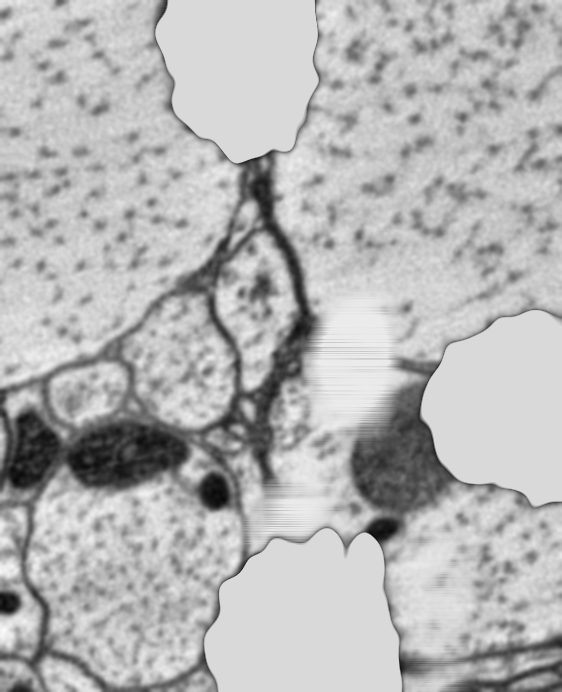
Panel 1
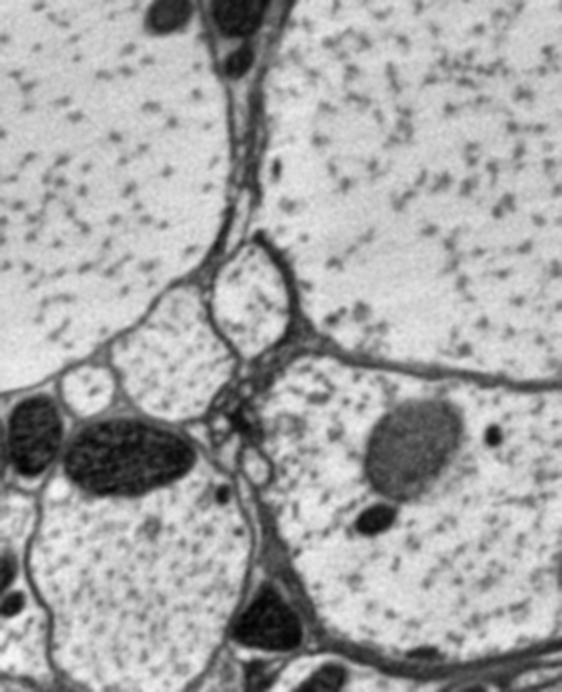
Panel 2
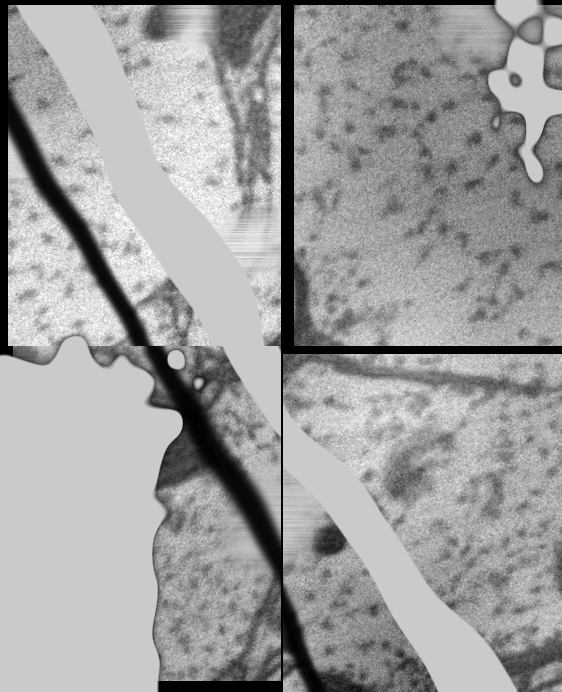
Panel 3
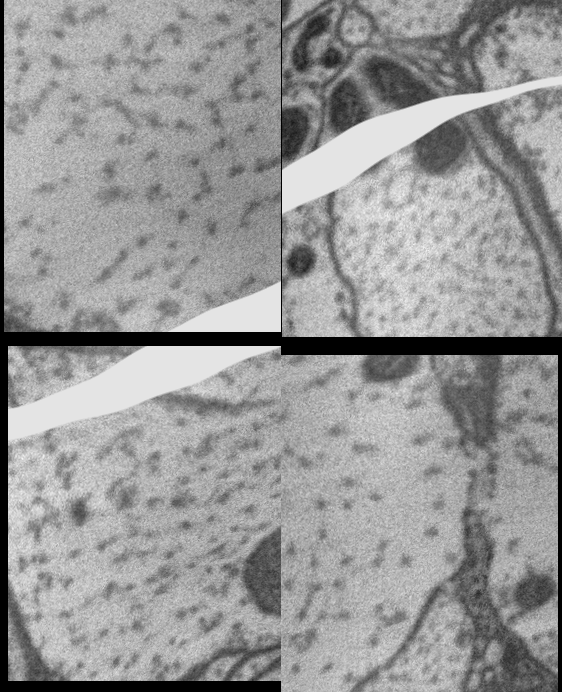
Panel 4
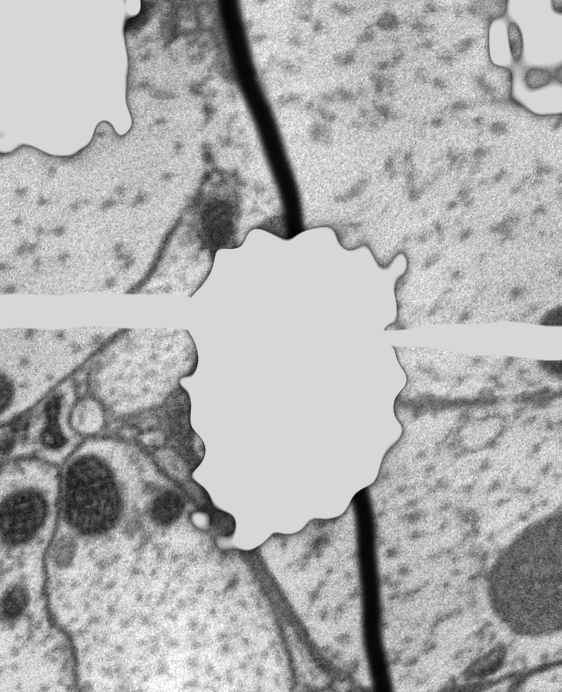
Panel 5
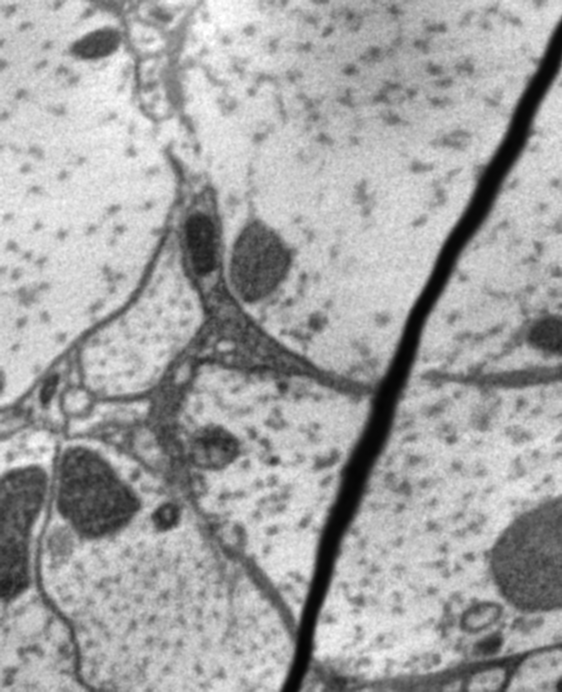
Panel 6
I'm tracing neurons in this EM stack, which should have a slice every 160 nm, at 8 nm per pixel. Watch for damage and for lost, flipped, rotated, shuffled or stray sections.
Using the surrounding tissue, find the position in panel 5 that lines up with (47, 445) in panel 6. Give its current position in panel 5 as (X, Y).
(52, 458)

